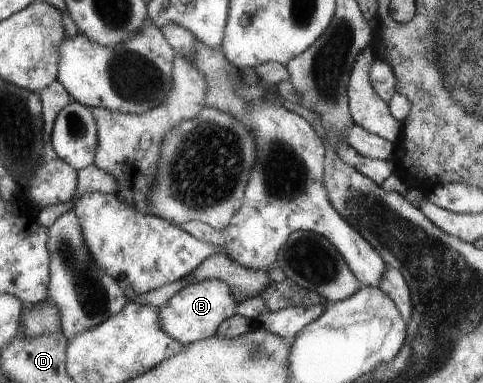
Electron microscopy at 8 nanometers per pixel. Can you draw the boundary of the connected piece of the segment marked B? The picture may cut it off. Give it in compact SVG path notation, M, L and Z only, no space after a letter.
M204 279L198 283L190 283L175 292L165 303L158 306L158 325L162 331L181 344L206 339L214 334L216 327L235 314L237 302L230 295L226 283L218 279Z

